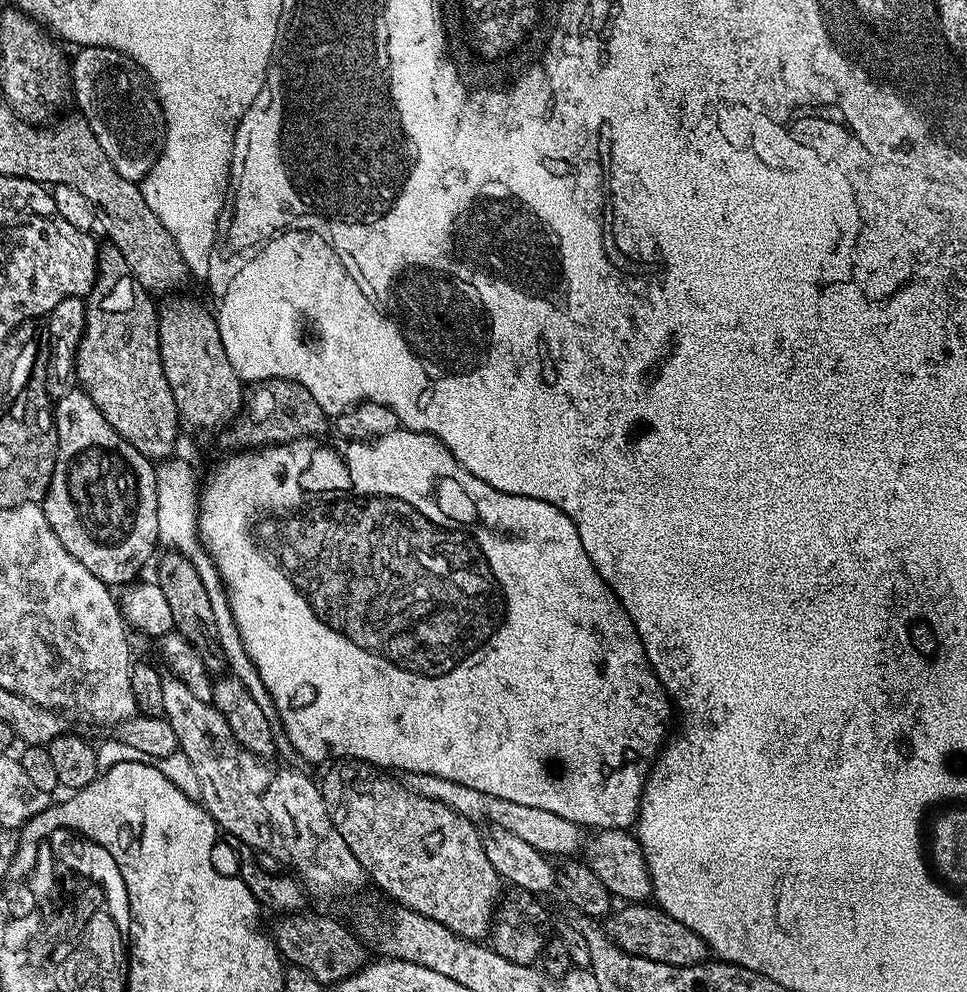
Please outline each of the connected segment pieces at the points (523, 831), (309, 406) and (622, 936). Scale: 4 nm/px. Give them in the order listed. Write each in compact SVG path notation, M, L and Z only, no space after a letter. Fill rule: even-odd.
M405 772L402 776L405 788L422 798L430 798L434 802L440 802L458 815L467 820L479 822L489 820L487 823L493 828L510 830L517 838L522 838L534 850L543 852L548 858L552 858L552 828L564 828L568 821L566 818L558 818L558 814L550 814L550 810L538 810L534 806L522 806L522 802L506 802L506 798L494 798L494 794L482 794L470 786L462 786L460 782L450 782L446 778L438 778L432 774L414 774Z
M273 378L255 385L252 393L247 393L238 413L241 445L252 450L267 448L274 444L288 444L291 440L307 440L319 437L324 428L326 409L308 393L303 384L294 380Z
M632 902L620 907L617 907L602 925L608 937L622 950L675 968L685 968L709 959L708 945L704 940L698 938L698 934L694 934L686 926L682 926L682 922L670 918L670 914L666 914L658 906L648 902Z

